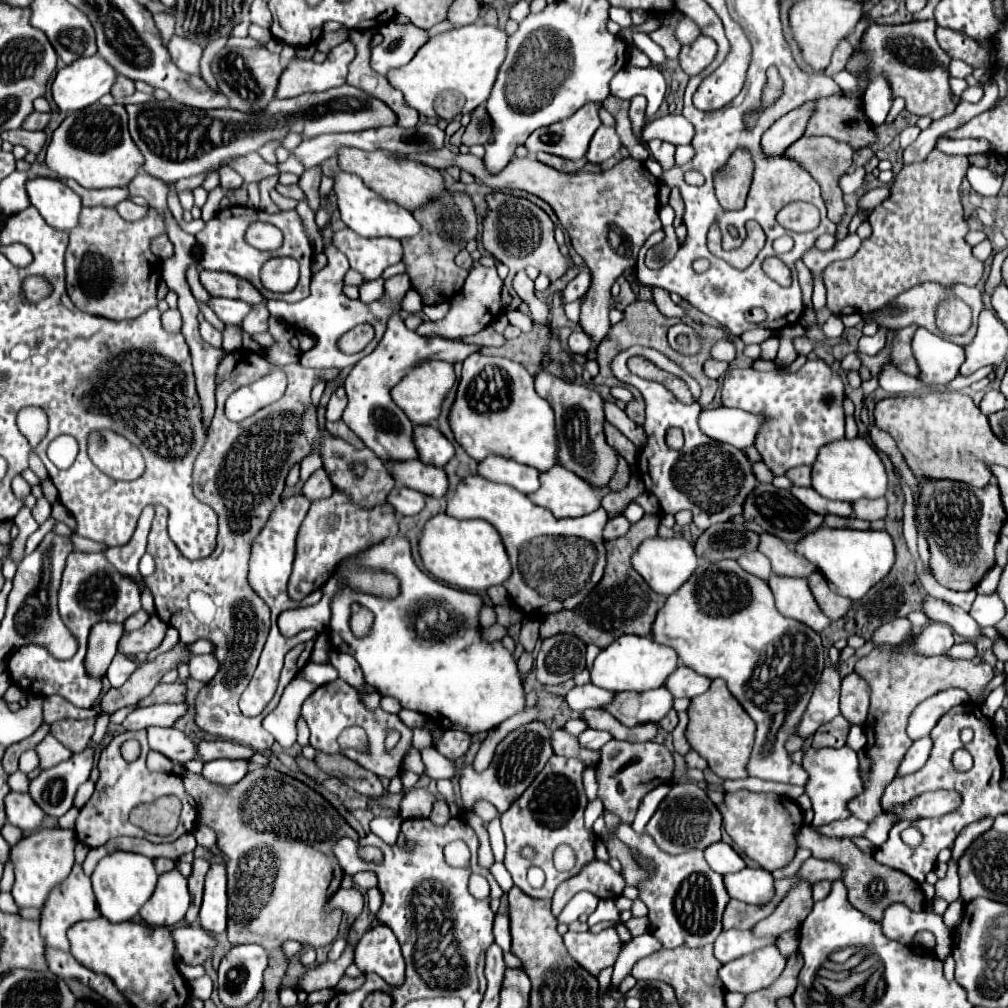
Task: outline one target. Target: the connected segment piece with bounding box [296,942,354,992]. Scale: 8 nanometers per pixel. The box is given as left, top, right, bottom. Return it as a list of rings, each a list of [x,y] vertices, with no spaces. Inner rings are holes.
[[[348,942],[346,950],[336,962],[324,962],[324,964],[318,964],[318,966],[306,970],[298,978],[296,988],[304,990],[304,992],[312,992],[312,990],[320,990],[320,988],[334,988],[352,962],[354,962],[354,946]]]

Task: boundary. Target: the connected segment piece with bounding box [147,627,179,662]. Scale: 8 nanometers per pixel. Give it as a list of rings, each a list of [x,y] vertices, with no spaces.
[[[169,627],[167,629],[165,638],[162,641],[161,645],[157,649],[151,651],[148,654],[147,662],[151,662],[158,655],[171,650],[177,644],[177,642],[179,642],[179,633],[178,633],[178,631],[175,628]]]

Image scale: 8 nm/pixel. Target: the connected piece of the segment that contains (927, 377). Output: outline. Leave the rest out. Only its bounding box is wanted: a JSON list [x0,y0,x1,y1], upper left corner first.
[912,328,964,384]

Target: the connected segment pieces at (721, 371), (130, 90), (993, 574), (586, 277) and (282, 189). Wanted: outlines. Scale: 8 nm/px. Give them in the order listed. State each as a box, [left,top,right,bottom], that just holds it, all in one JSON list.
[[704,360,730,380],[112,76,134,102],[976,566,1002,594],[562,268,590,304],[276,184,304,200]]

